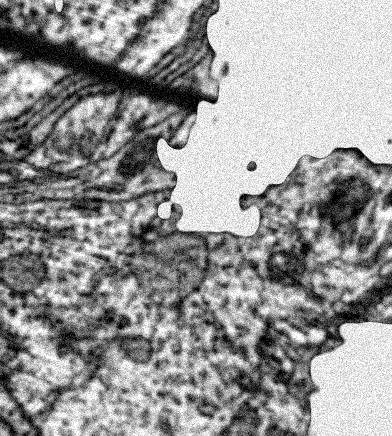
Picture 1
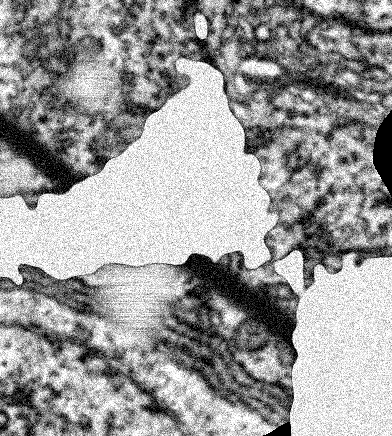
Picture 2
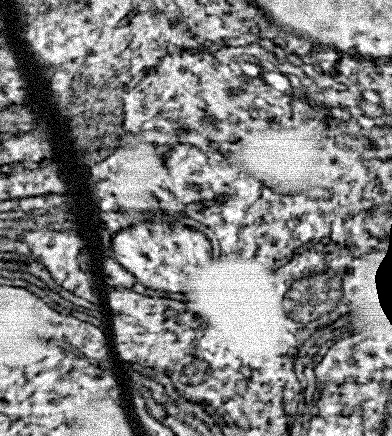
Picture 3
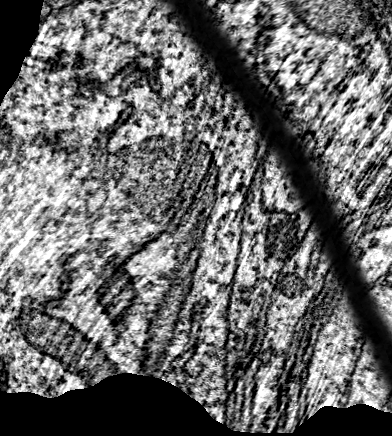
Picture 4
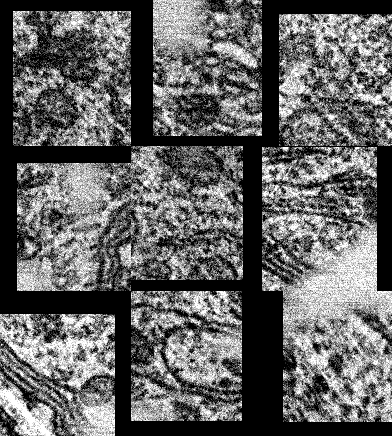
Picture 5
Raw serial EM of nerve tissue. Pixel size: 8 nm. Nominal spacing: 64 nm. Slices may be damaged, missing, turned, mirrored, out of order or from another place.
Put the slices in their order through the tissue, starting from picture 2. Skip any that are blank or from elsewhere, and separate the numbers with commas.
2, 1, 5, 3, 4

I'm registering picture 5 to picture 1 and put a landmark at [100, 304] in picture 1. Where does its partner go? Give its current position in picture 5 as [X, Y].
[121, 84]

